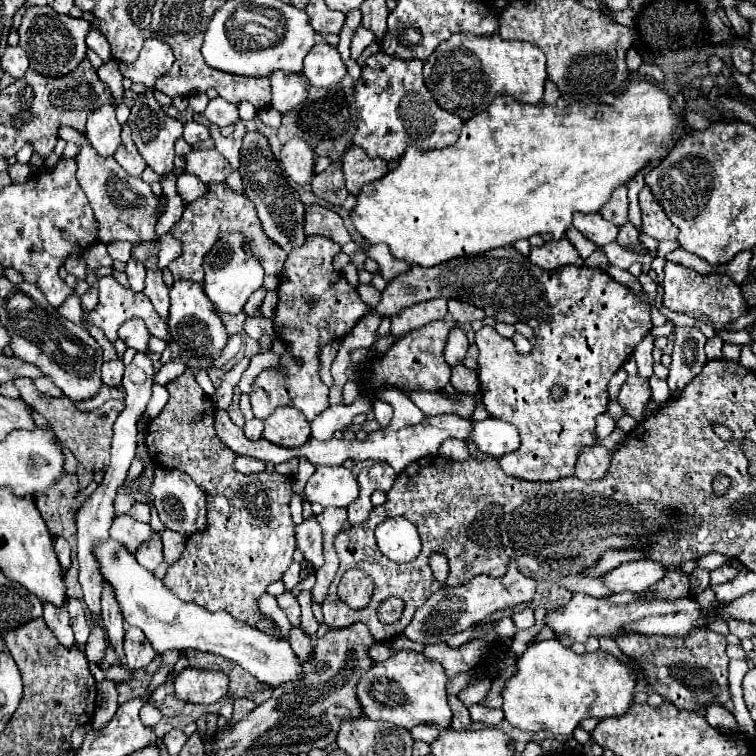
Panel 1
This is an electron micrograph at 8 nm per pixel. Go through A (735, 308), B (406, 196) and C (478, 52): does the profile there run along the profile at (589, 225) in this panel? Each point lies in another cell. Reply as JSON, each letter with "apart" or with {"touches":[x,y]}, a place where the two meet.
{"A":"apart","B":{"touches":[582,212]},"C":"apart"}

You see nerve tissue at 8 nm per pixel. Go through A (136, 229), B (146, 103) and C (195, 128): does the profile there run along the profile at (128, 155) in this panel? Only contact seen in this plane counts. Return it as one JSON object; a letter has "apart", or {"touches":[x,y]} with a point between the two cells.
{"A":{"touches":[124,168]},"B":{"touches":[135,144]},"C":"apart"}

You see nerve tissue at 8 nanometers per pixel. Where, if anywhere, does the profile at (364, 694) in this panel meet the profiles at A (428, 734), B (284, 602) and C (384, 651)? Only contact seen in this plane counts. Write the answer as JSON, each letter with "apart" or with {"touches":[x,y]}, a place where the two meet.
{"A":{"touches":[427,724]},"B":"apart","C":{"touches":[384,659]}}

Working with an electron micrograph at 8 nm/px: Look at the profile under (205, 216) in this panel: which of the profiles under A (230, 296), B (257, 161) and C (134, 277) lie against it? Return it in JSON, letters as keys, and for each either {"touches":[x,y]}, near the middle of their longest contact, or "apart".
{"A":{"touches":[243,249]},"B":{"touches":[261,222]},"C":"apart"}

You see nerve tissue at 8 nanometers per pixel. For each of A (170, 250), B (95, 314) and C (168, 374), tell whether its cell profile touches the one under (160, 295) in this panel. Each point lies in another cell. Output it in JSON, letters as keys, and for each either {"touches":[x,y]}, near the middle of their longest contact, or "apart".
{"A":{"touches":[157,264]},"B":{"touches":[153,306]},"C":"apart"}

